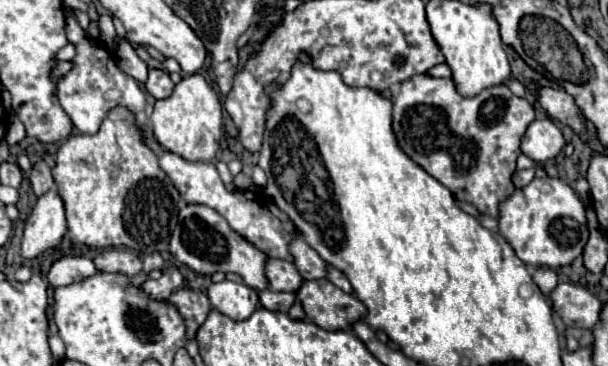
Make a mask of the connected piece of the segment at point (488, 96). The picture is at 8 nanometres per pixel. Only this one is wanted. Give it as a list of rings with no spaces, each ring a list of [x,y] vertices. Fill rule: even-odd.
[[[417,75],[405,81],[399,95],[393,101],[393,133],[397,145],[411,157],[419,167],[423,167],[431,177],[445,185],[455,199],[471,203],[477,211],[497,219],[497,207],[507,193],[513,193],[513,173],[515,161],[521,155],[519,143],[527,125],[535,119],[533,107],[527,99],[515,97],[507,85],[495,85],[483,89],[475,97],[457,95],[455,83],[451,79],[433,79],[429,75]]]

